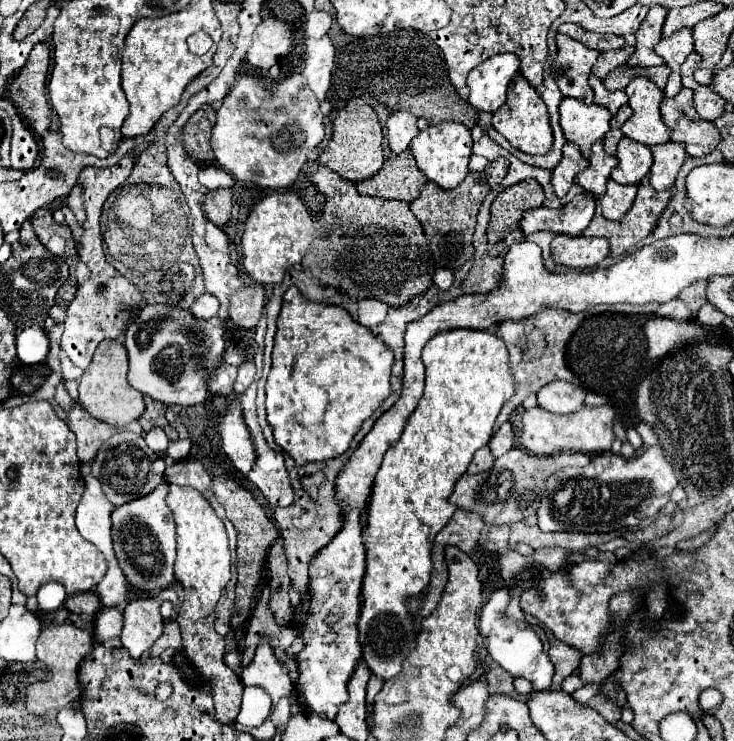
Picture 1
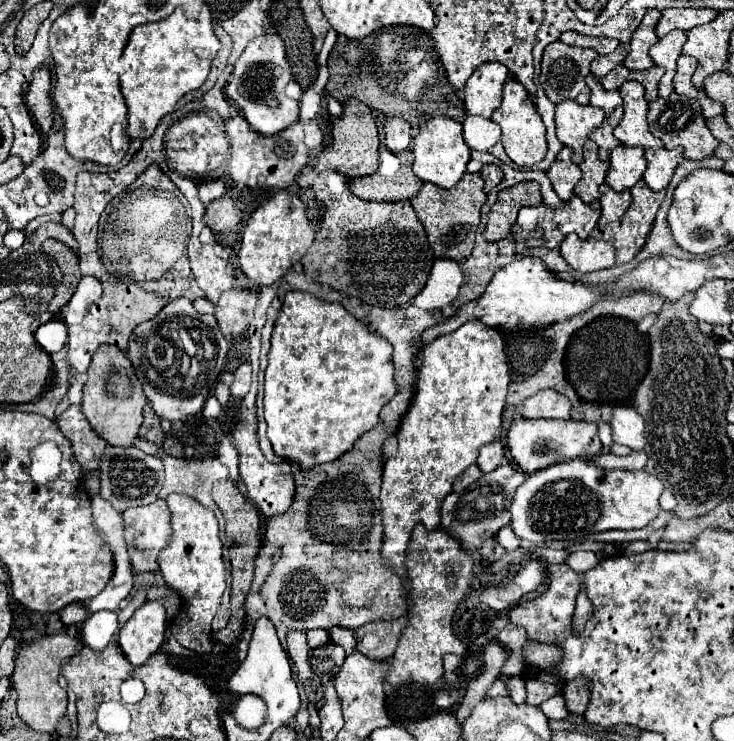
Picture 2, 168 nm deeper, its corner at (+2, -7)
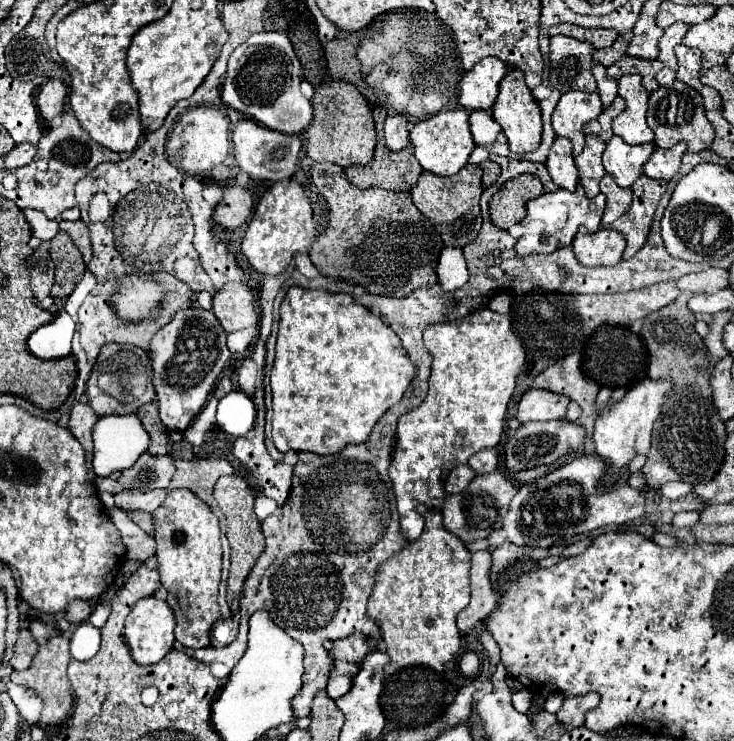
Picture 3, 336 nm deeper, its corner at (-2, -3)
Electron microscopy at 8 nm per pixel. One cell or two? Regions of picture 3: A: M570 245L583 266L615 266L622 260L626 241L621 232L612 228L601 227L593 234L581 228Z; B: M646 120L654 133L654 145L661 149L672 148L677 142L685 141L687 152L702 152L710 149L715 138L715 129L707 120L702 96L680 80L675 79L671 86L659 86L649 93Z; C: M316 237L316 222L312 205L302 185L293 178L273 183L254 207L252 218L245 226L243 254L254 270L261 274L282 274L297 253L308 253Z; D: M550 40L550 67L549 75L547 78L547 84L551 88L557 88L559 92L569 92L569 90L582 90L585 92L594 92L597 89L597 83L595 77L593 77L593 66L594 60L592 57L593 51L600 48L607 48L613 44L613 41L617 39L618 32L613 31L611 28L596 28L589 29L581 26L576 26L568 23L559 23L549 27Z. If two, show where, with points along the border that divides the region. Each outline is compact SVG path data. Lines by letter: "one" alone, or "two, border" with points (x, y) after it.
A: one
B: one
C: one
D: two, border (551, 37), (557, 34), (564, 34), (588, 41), (596, 48)

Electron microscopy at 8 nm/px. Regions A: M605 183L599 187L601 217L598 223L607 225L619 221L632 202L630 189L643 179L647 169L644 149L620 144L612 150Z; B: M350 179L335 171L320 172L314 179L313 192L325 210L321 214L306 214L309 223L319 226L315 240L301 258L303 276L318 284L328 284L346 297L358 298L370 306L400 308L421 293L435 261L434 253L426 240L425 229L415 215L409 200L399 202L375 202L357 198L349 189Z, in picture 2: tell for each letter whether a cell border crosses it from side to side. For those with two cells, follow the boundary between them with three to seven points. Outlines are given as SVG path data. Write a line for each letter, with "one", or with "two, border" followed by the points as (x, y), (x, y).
A: two, border (605, 183), (616, 191), (629, 190)
B: one

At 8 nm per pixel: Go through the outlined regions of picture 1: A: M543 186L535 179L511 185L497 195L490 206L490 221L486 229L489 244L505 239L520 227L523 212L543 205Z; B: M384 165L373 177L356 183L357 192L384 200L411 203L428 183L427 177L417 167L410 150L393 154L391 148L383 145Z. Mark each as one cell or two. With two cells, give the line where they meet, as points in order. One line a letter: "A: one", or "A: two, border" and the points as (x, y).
A: one
B: one

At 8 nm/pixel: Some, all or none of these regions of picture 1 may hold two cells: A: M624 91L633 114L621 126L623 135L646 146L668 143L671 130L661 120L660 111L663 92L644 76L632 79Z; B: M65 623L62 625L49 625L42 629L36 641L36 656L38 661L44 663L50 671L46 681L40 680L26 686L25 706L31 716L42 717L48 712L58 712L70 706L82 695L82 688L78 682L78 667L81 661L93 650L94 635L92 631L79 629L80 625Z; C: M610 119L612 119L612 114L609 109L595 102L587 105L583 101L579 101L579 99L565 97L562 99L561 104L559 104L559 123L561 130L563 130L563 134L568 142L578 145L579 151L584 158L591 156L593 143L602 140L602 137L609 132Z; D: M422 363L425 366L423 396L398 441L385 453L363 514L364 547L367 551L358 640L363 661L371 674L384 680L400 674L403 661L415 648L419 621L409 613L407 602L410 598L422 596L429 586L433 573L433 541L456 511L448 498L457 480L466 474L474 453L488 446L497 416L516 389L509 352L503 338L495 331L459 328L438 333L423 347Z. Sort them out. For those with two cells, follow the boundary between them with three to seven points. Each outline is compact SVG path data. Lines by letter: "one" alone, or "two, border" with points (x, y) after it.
A: one
B: one
C: one
D: one

